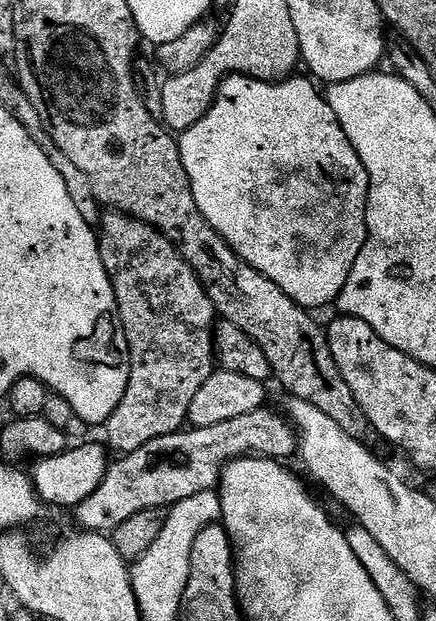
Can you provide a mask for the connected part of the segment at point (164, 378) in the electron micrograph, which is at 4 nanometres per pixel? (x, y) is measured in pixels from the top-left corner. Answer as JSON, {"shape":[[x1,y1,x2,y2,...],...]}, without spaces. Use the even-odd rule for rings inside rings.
{"shape":[[109,210,102,215,99,239,101,261,115,290,131,366,123,402,115,406,115,414,111,414,111,418,105,421,103,431,109,439,108,447,114,453,117,451,117,454,126,454,146,445,152,439,180,432,186,427,191,401,195,399,195,394,199,394,199,386,203,386,203,382,207,382,207,378,211,378,215,371,213,329,219,317,195,270,158,228,153,228,134,216]]}

